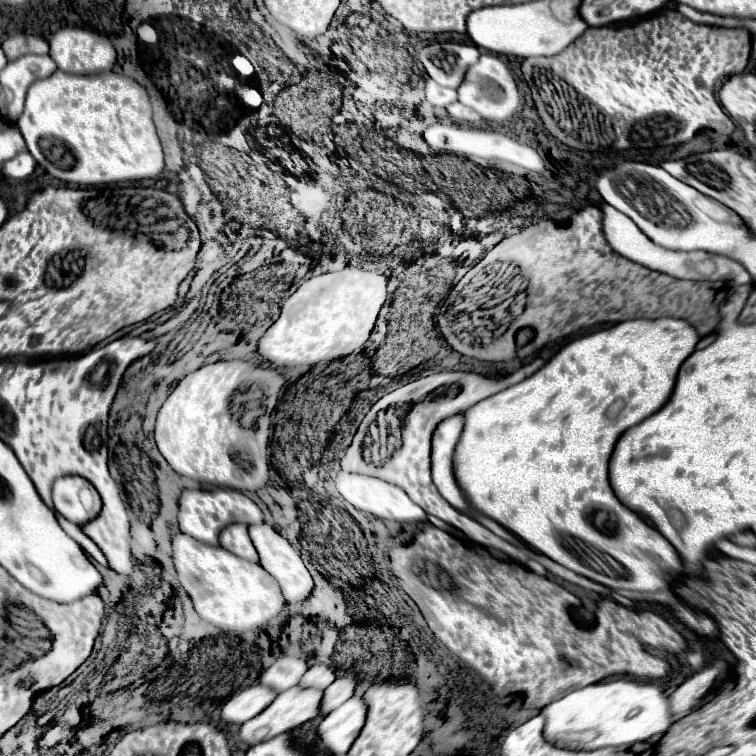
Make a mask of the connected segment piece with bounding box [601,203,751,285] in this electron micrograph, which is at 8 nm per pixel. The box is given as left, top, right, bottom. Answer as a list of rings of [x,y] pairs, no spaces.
[[[607,203],[601,205],[601,211],[603,211],[603,233],[605,233],[607,243],[613,247],[613,251],[617,251],[619,255],[631,259],[633,263],[639,263],[639,265],[649,267],[649,269],[659,271],[659,273],[667,273],[667,275],[677,277],[677,279],[725,281],[725,283],[733,283],[733,285],[751,283],[751,277],[747,275],[745,267],[741,267],[737,261],[731,261],[731,259],[721,257],[721,255],[711,255],[711,253],[705,253],[705,251],[681,253],[681,251],[671,251],[671,249],[657,247],[653,241],[645,239],[643,231],[627,215],[619,213],[617,209],[609,207]]]

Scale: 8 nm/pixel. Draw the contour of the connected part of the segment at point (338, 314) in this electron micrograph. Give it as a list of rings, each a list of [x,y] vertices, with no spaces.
[[[345,267],[343,271],[311,277],[283,303],[279,319],[259,341],[259,353],[279,367],[315,365],[351,355],[365,345],[377,319],[377,315],[355,315],[357,307],[363,307],[363,313],[379,313],[385,299],[387,277],[379,271]]]

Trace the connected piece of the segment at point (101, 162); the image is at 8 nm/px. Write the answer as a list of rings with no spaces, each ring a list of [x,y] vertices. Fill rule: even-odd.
[[[57,69],[51,77],[35,81],[27,91],[25,111],[19,117],[23,139],[35,161],[53,177],[77,185],[105,185],[157,177],[163,167],[163,147],[153,125],[149,93],[135,79],[113,71],[97,75],[69,75]]]

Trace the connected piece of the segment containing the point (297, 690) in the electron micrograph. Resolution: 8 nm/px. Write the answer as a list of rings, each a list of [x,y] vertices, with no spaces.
[[[291,687],[289,691],[283,691],[277,695],[277,699],[257,717],[253,717],[251,721],[243,723],[241,725],[241,731],[239,731],[239,737],[241,741],[245,741],[247,745],[257,745],[261,741],[267,741],[267,739],[273,739],[281,733],[287,733],[311,719],[315,719],[321,711],[321,695],[323,691],[321,689],[303,689],[303,687]]]

